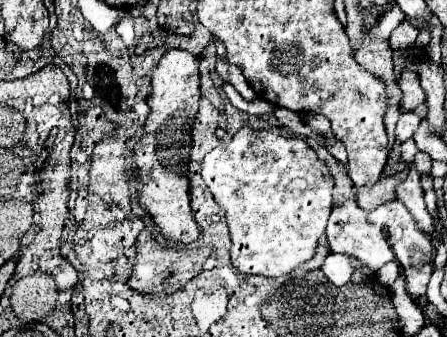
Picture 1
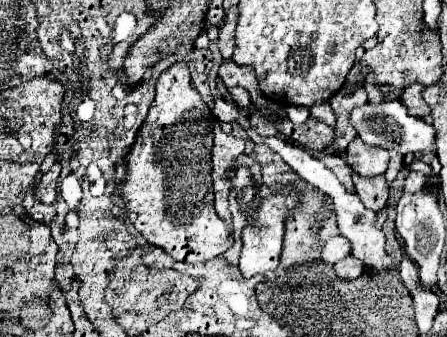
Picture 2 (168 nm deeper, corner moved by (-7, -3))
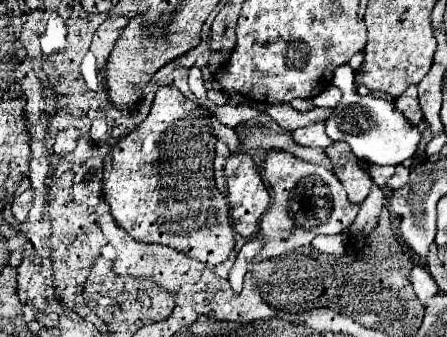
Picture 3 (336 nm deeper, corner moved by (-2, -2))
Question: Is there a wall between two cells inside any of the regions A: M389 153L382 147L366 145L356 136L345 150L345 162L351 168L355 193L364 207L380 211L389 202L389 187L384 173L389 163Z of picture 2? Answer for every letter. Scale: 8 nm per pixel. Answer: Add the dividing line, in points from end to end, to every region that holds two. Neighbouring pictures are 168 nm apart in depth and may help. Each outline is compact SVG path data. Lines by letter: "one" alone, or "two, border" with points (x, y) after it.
A: two, border (351, 170), (353, 169), (361, 176), (383, 174)

